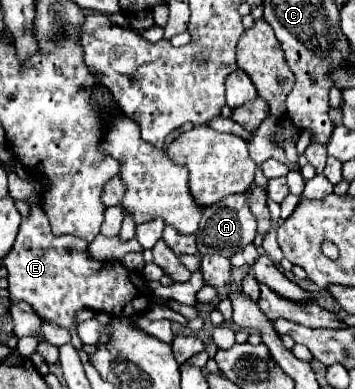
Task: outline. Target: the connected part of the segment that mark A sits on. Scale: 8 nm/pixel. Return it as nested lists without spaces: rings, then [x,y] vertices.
[[[249,191],[245,193],[237,193],[237,195],[229,195],[223,201],[211,205],[209,209],[205,209],[203,217],[201,217],[201,225],[195,233],[197,237],[197,253],[205,255],[205,253],[219,253],[225,257],[231,257],[233,253],[241,251],[247,243],[251,243],[257,235],[255,231],[255,219],[253,213],[247,205],[249,201]]]

